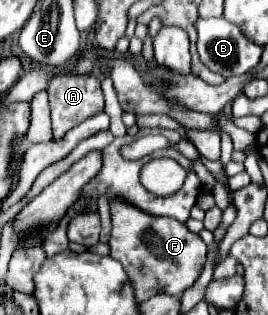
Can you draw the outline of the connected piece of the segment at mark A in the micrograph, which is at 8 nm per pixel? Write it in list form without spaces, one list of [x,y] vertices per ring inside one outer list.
[[[55,76],[47,88],[53,120],[53,140],[61,140],[73,126],[103,112],[101,82],[95,76]]]

